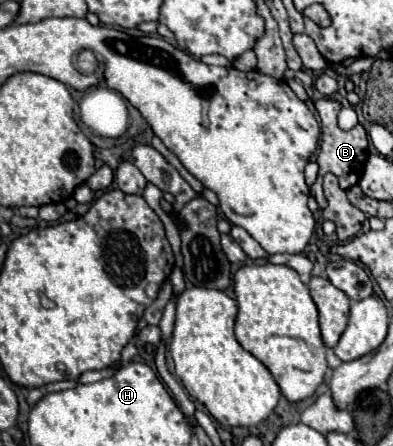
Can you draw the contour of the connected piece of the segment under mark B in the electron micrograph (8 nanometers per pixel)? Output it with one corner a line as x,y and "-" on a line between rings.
320,98
316,102
316,110
320,114
320,126
322,126
322,144
320,144
320,154
316,158
316,162
320,164
320,172
318,172
318,178
312,184
310,192
316,196
318,206
326,208
326,198
324,198
324,192
322,192
322,178
324,178
324,174
332,172
338,178
342,190
348,190
354,184
358,184
358,180
362,176
362,170
364,170
364,164
368,160
368,138
366,138
366,130
364,130
362,124
356,124
348,132
338,126
338,112
340,112
340,102
338,100
334,100
334,98

